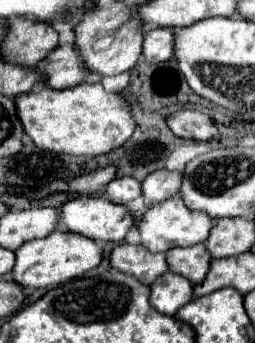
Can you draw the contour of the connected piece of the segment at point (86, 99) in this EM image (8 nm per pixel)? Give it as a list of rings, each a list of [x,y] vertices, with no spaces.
[[[80,83],[72,89],[62,89],[62,91],[42,87],[40,91],[20,95],[16,99],[16,107],[18,107],[18,117],[26,129],[26,135],[36,143],[36,147],[44,151],[96,157],[120,147],[136,131],[136,121],[132,117],[130,103],[118,93],[106,93],[100,83]]]

